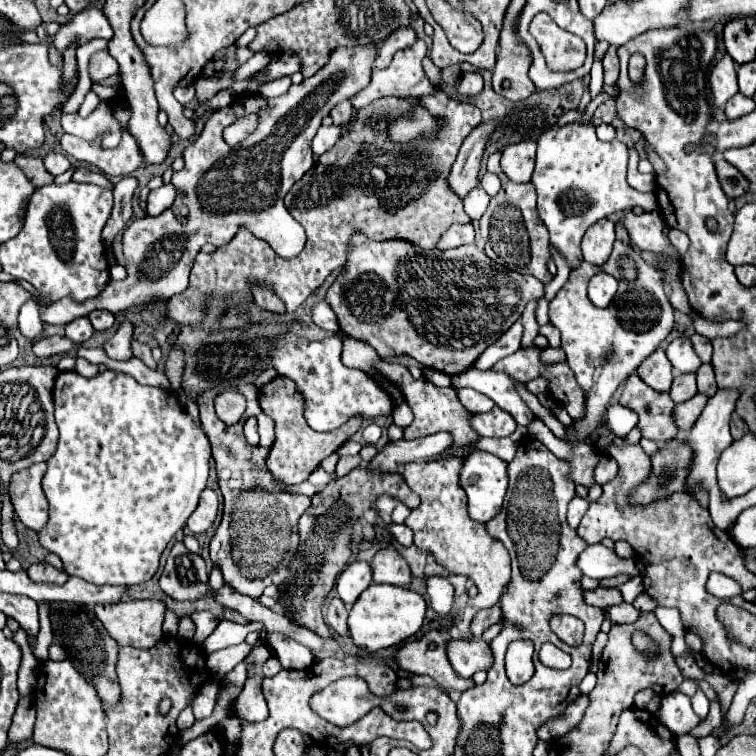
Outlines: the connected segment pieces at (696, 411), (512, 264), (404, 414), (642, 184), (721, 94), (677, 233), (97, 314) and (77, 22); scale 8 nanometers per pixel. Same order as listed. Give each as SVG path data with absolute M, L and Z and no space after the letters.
M699 393L693 399L689 399L685 403L679 403L675 407L675 415L673 415L677 429L689 431L695 425L695 421L699 419L705 403L707 403L707 397L705 395L699 395Z
M493 153L487 161L487 171L495 173L501 179L501 191L491 199L489 209L479 219L481 235L485 235L485 253L495 263L509 267L511 271L519 271L523 275L533 275L541 283L545 283L543 277L547 277L547 281L551 281L553 275L547 269L547 261L551 259L549 235L547 235L547 227L543 227L543 221L537 215L535 187L531 183L517 185L517 183L509 181L499 169L499 157L501 157L501 153Z
M405 401L395 407L395 411L393 411L393 423L395 423L395 425L407 427L407 425L411 425L411 419L413 419L413 415L411 415L411 409L407 407Z
M631 148L628 153L627 182L629 185L644 193L655 190L655 177L652 174L642 174L638 171L637 166L640 161L638 152L634 148Z
M725 55L721 61L717 61L709 73L709 87L711 87L711 99L715 107L723 107L735 93L737 93L737 73L735 63L729 55Z
M672 228L669 233L669 240L676 247L677 251L683 256L690 244L690 240L687 234L678 229Z
M103 309L91 311L87 317L91 319L91 323L93 323L93 327L95 327L97 331L105 331L105 329L109 329L109 327L115 323L115 317L113 317L113 313L109 313L109 311L103 311Z
M87 7L87 11L75 13L75 17L65 23L59 33L53 37L53 43L59 51L63 51L71 41L77 41L77 45L83 45L95 37L111 39L113 31L107 23L107 17L103 15L101 7Z

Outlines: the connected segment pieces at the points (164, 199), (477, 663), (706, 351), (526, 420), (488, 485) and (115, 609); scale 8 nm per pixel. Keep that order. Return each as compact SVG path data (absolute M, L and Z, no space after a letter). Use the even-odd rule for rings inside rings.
M167 183L167 185L161 185L159 189L153 189L147 199L147 215L163 213L165 209L169 209L173 205L177 195L179 195L179 191L175 189L173 183Z
M451 639L447 645L447 657L453 671L461 677L473 677L477 669L487 669L491 661L491 649L483 639L457 641Z
M695 333L695 335L691 335L691 343L693 343L693 349L695 349L697 357L701 359L701 363L709 363L711 361L711 351L713 351L711 341L707 337Z
M469 367L467 371L451 377L451 387L453 389L471 387L471 389L475 389L479 393L485 393L501 409L509 411L517 419L517 425L525 425L527 427L535 419L531 409L517 395L517 391L513 387L513 379L503 375L503 373L495 373L491 369L489 371L479 371L475 367Z
M475 451L465 459L459 481L469 497L469 517L485 523L503 507L507 493L507 461L487 451Z
M123 601L123 603L111 603L111 605L95 605L95 615L99 617L107 633L121 647L129 645L137 649L151 649L163 637L161 625L163 625L165 611L167 607L163 601Z

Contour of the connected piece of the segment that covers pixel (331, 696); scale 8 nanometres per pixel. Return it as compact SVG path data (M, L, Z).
M343 677L343 679L337 679L337 683L331 683L323 691L315 693L311 697L311 709L319 717L327 719L329 723L333 723L337 727L347 727L347 725L355 723L357 719L361 719L363 715L367 715L367 711L377 707L377 705L373 705L373 697L375 695L371 695L371 691L369 691L369 687L367 687L367 683L363 679L359 679L359 677Z

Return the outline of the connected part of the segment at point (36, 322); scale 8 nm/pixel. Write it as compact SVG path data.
M35 299L27 301L19 313L19 329L29 341L37 341L43 335L43 321L39 317L39 303Z

